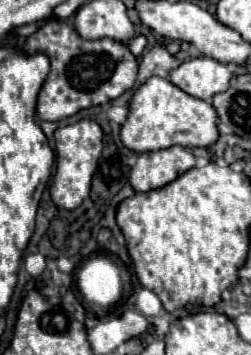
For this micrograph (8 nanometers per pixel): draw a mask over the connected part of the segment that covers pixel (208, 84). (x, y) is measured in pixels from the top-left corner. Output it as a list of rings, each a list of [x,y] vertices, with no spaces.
[[[196,57],[192,61],[184,61],[170,73],[170,81],[198,99],[212,99],[216,93],[228,89],[232,79],[232,71],[216,63],[208,57]]]

